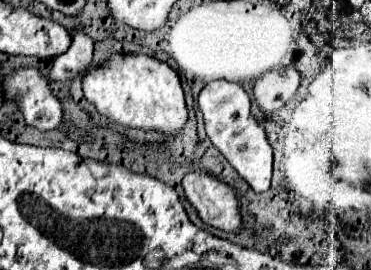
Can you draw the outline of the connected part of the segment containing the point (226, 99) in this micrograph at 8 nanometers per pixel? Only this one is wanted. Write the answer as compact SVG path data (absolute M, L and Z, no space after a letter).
M226 79L210 81L198 95L198 107L204 115L206 133L212 145L228 159L228 163L254 191L266 191L272 179L272 145L264 129L250 115L250 97L244 87Z

